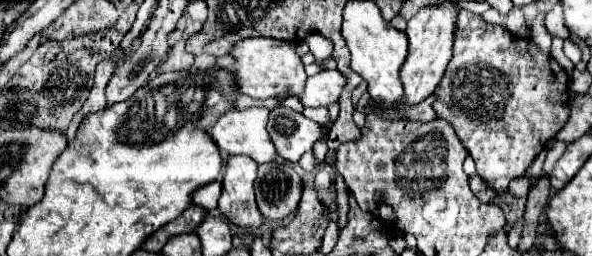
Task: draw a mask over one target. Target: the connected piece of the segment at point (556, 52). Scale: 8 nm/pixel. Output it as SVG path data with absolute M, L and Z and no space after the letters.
M559 38L552 40L551 46L551 56L554 58L558 64L568 73L571 74L574 70L574 64L566 57L563 52L564 41Z

